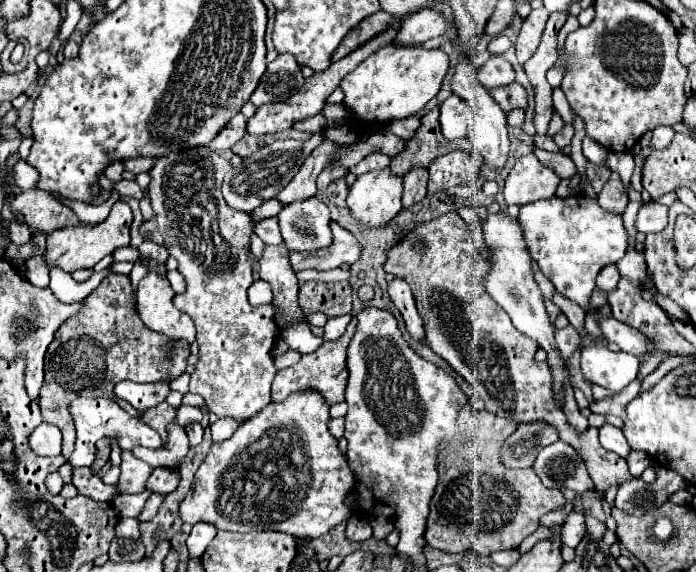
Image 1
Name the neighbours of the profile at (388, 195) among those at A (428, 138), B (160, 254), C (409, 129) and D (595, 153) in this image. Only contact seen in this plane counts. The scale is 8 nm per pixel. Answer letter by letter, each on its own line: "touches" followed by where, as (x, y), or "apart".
A: touches (393, 173)
B: apart
C: apart
D: apart

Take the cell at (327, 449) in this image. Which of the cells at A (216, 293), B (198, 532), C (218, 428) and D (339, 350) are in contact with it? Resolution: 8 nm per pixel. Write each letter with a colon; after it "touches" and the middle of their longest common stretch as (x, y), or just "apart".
A: touches (257, 413)
B: touches (207, 522)
C: touches (230, 436)
D: touches (304, 391)

